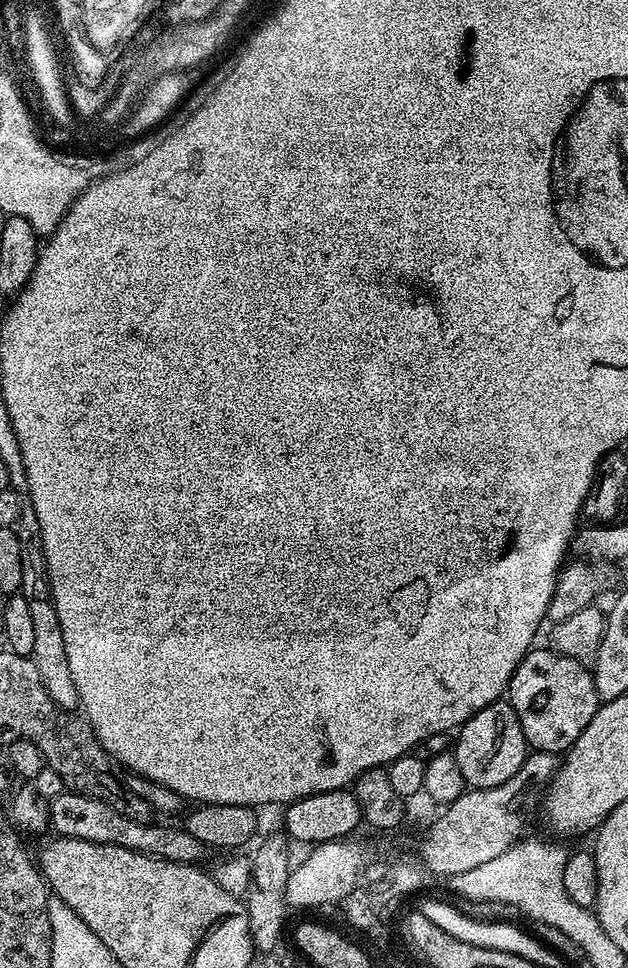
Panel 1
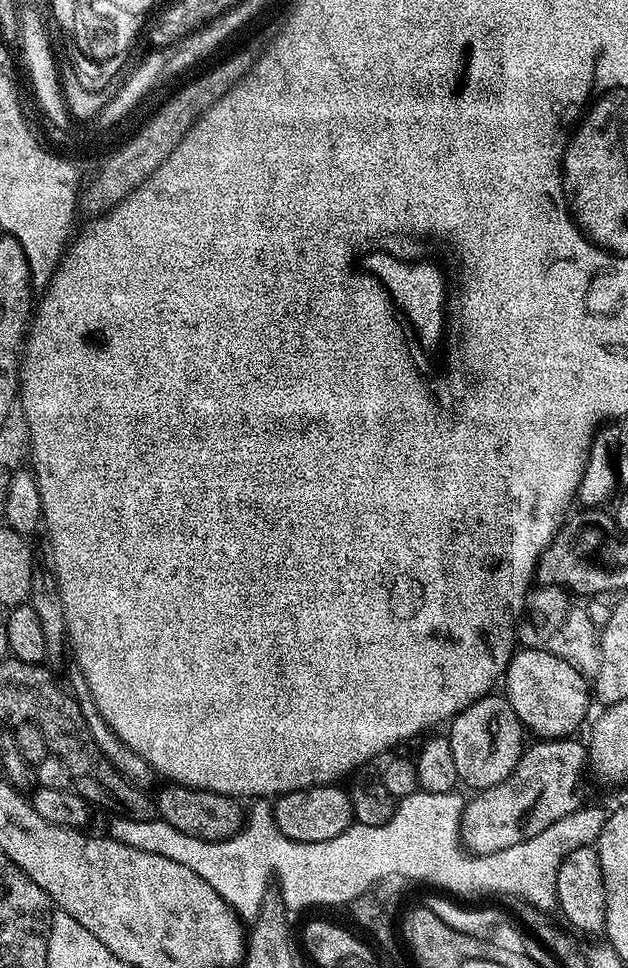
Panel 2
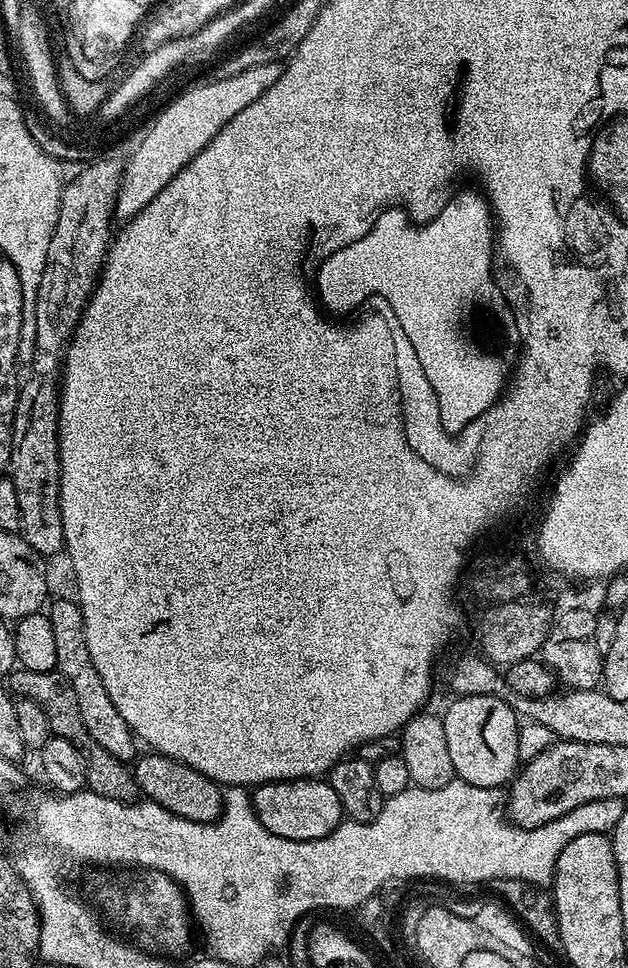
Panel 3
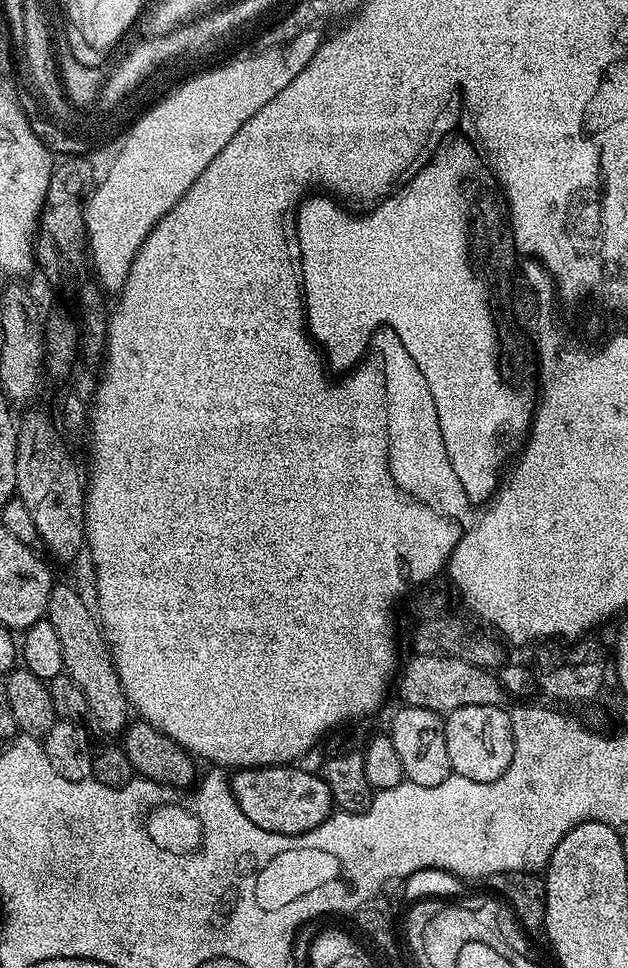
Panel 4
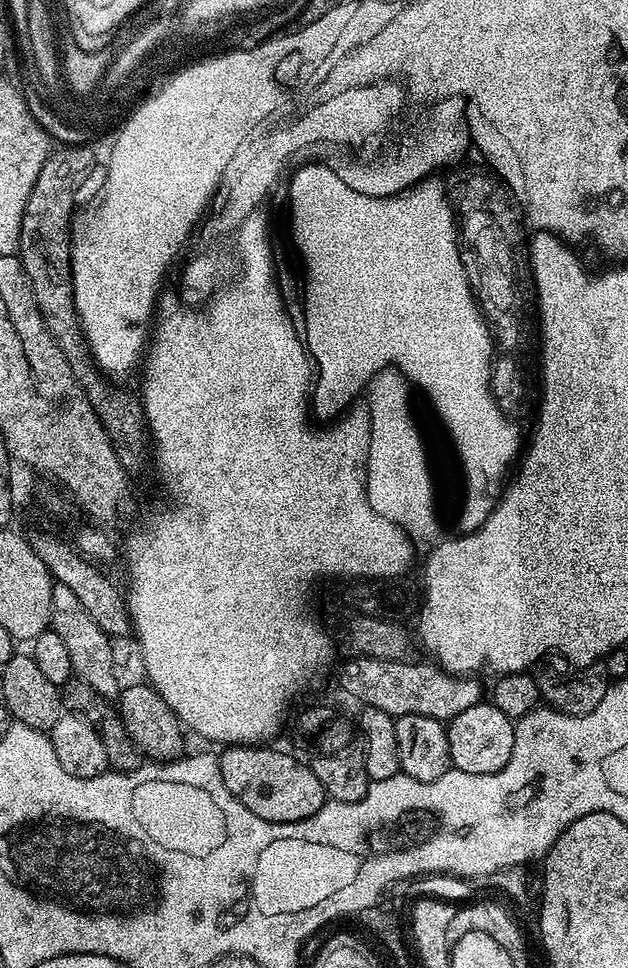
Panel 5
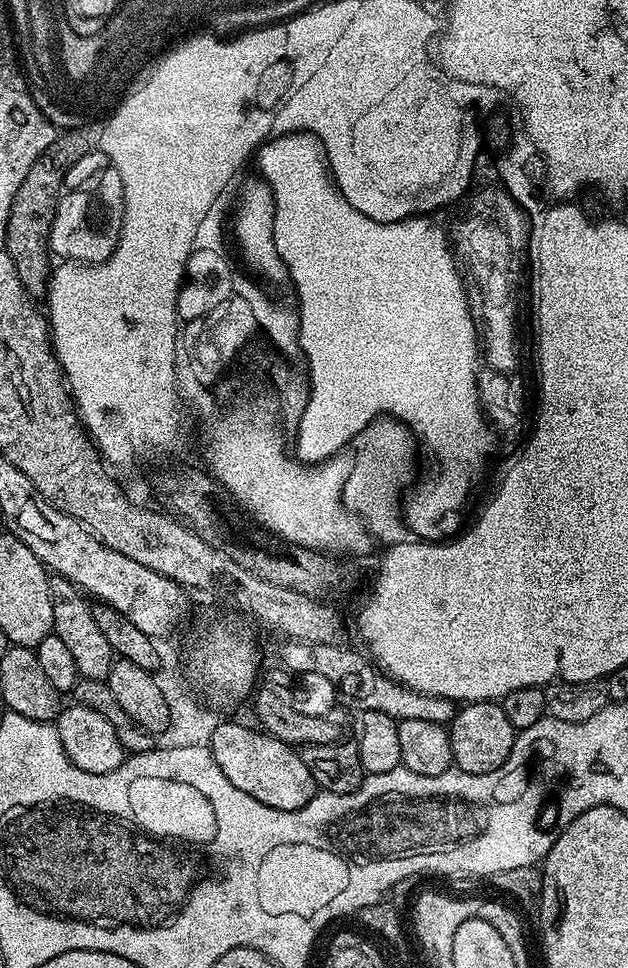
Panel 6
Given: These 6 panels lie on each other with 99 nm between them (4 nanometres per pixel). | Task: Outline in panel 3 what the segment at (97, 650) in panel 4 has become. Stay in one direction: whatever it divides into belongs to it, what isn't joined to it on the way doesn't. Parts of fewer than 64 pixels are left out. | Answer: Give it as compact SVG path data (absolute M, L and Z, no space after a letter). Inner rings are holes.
M75 599L51 601L47 609L50 626L54 630L54 638L58 642L58 662L56 671L61 672L74 686L74 695L78 698L78 710L82 713L82 722L88 731L88 740L102 746L114 758L125 762L135 761L138 755L138 741L132 735L130 726L126 726L126 718L118 714L114 702L110 702L110 694L106 694L106 686L102 686L102 678L98 678L98 670L94 670L94 662L90 662L90 650L86 650L84 637L84 619L79 603Z

